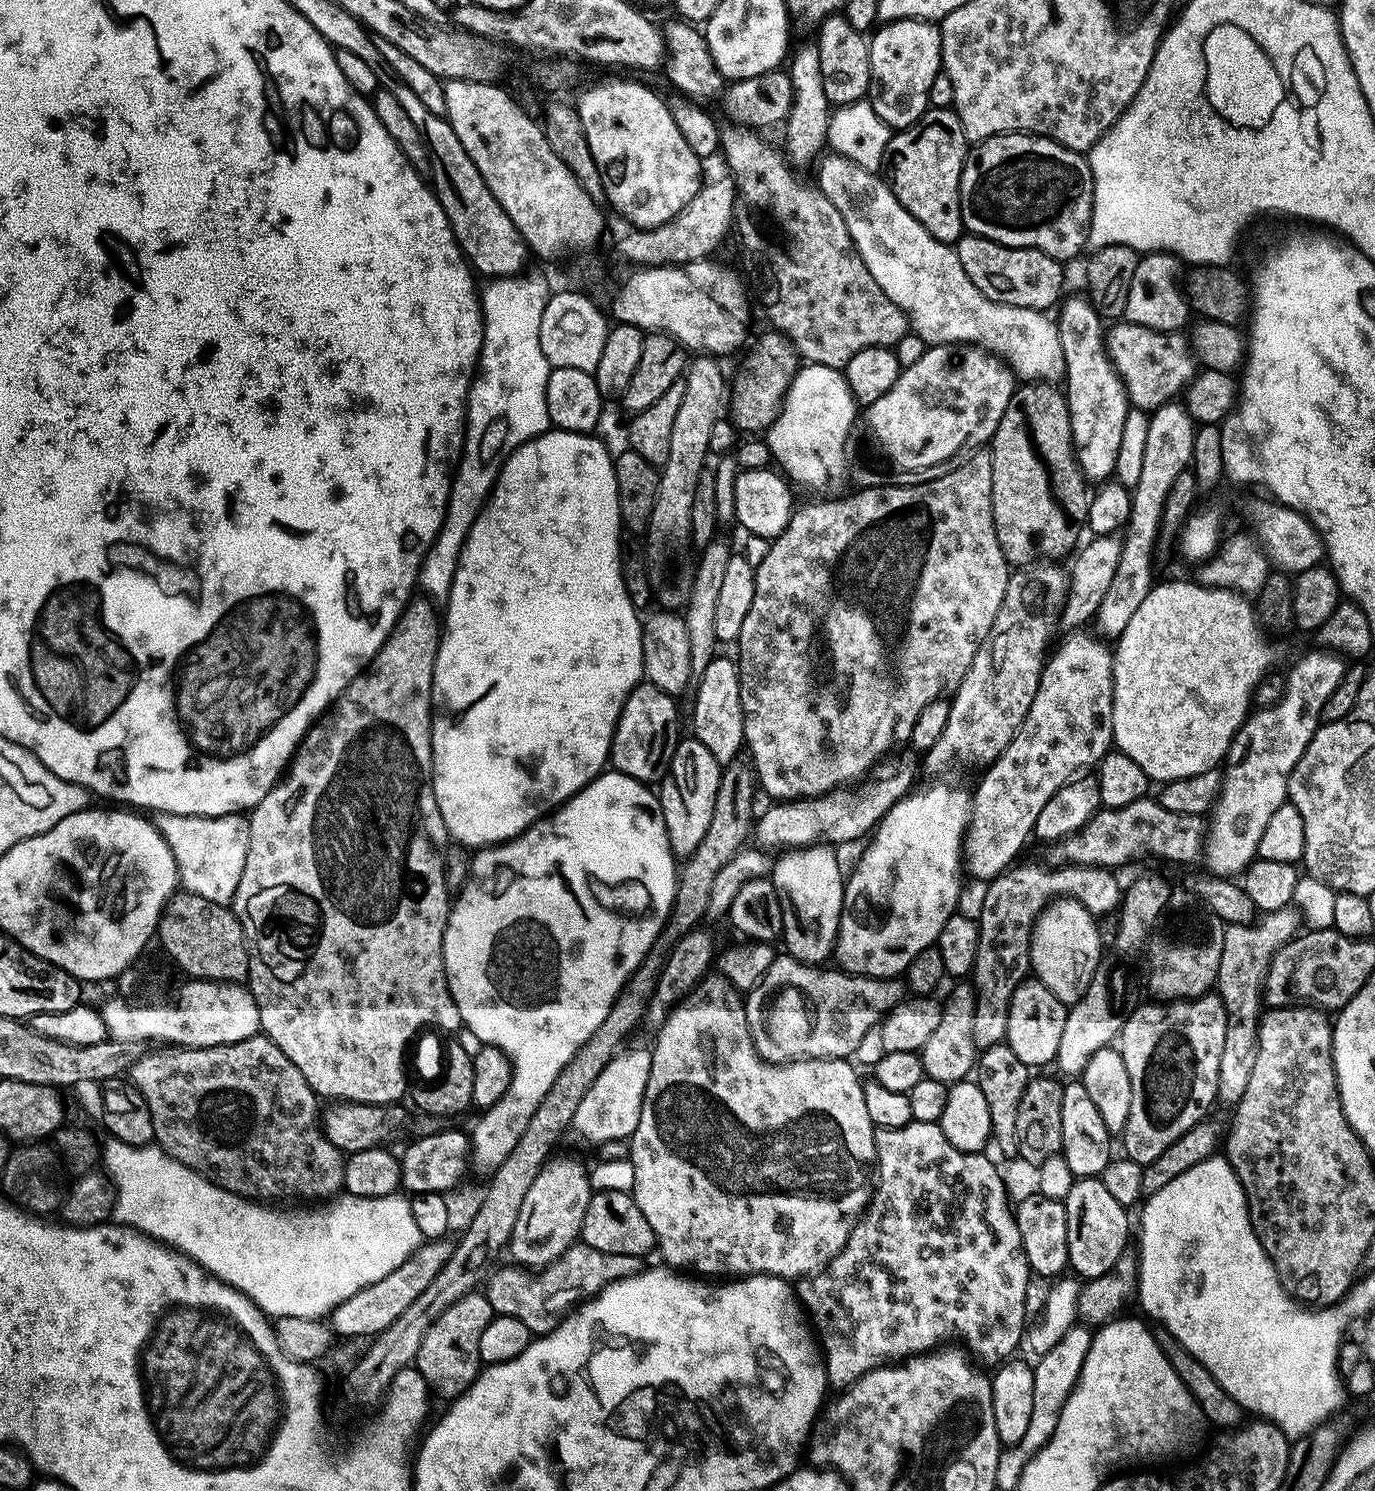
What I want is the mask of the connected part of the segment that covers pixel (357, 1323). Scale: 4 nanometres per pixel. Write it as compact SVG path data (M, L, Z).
M443 1239L421 1243L420 1247L410 1254L410 1258L406 1258L402 1266L390 1270L386 1278L378 1278L378 1282L358 1290L358 1294L350 1294L346 1302L333 1308L330 1313L330 1327L333 1333L337 1337L371 1338L386 1330L386 1326L390 1326L390 1322L394 1322L394 1318L398 1318L398 1314L402 1314L402 1310L406 1310L406 1306L410 1306L410 1302L414 1302L414 1298L418 1298L418 1294L422 1294L426 1286L430 1286L430 1278L434 1278L434 1274L442 1270L450 1251L449 1245L446 1246L444 1243Z

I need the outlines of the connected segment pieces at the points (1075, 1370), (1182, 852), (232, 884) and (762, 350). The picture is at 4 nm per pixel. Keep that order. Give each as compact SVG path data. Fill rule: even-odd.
M1073 1326L1065 1334L1060 1342L1048 1353L1041 1355L1034 1364L1034 1402L1033 1413L1030 1414L1030 1426L1026 1430L1022 1448L1036 1454L1044 1448L1045 1444L1054 1434L1064 1404L1068 1395L1074 1390L1074 1386L1080 1377L1082 1366L1086 1362L1086 1354L1092 1345L1093 1333L1084 1326ZM1088 1331L1088 1332L1087 1332Z
M1143 796L1124 807L1102 808L1092 816L1088 824L1084 824L1079 832L1072 833L1064 837L1062 841L1055 841L1047 848L1045 861L1051 867L1062 867L1066 865L1086 866L1107 868L1111 870L1118 869L1134 858L1150 854L1176 864L1192 864L1201 859L1204 842L1208 834L1208 826L1204 816L1195 816L1194 814L1175 814L1172 810L1166 810L1161 806L1157 799L1150 799L1150 796Z
M165 812L157 815L155 826L174 854L178 884L215 904L231 905L242 878L248 849L248 821L243 815L179 816Z
M767 330L752 344L752 349L744 356L736 377L732 380L732 397L726 400L727 419L740 434L764 434L774 423L784 403L784 395L790 382L796 377L802 361L796 355L792 343L775 330Z

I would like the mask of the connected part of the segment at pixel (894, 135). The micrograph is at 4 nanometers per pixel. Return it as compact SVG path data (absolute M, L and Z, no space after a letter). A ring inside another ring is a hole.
M929 107L928 111L920 117L919 120L914 121L909 128L901 128L893 131L888 137L888 145L884 151L884 159L882 161L883 171L888 171L886 175L887 183L890 185L892 193L898 198L898 202L902 202L902 206L906 209L912 217L919 222L923 228L929 232L936 240L940 240L946 245L951 245L953 242L960 239L962 233L965 231L964 223L960 217L960 171L964 169L964 158L966 155L966 141L964 139L964 131L960 125L960 119L956 117L955 111L951 107L934 108Z

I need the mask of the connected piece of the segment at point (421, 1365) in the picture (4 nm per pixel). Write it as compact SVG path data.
M473 1290L463 1296L454 1306L450 1306L426 1330L426 1338L422 1338L422 1346L416 1355L414 1366L428 1383L429 1389L440 1396L445 1396L448 1402L455 1401L464 1395L465 1390L475 1382L482 1371L480 1355L478 1354L478 1338L482 1338L482 1330L492 1320L494 1315L487 1295Z

